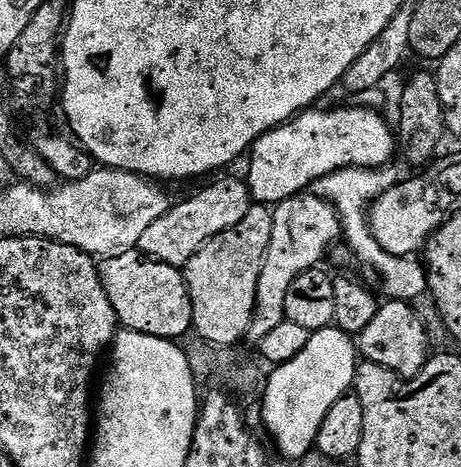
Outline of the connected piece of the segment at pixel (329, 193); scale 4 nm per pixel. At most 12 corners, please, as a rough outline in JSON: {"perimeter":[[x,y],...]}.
{"perimeter":[[392,167],[339,169],[310,186],[330,203],[353,258],[389,301],[428,292],[419,256],[395,257],[368,226]]}

